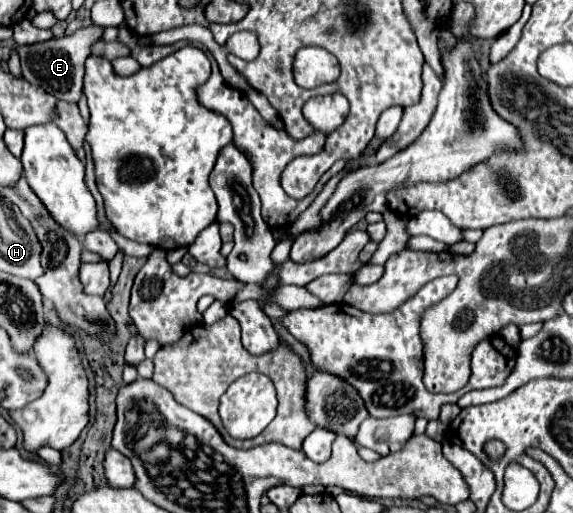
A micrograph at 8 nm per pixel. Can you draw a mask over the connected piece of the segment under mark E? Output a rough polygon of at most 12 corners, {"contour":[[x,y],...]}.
{"contour":[[103,27],[17,47],[23,77],[81,99],[85,59]]}

